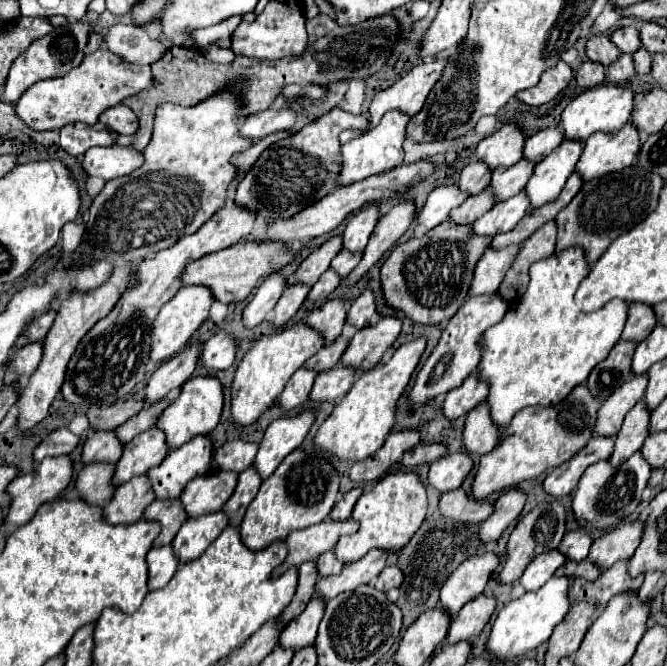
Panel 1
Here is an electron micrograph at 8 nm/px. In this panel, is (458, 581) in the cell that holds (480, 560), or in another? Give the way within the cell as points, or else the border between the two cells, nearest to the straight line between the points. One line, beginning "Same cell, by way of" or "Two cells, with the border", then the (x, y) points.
Same cell, by way of (472, 572)

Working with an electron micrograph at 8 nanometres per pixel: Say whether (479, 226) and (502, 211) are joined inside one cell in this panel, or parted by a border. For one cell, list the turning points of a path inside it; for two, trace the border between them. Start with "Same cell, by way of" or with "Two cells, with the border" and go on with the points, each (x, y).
Same cell, by way of (491, 218)

